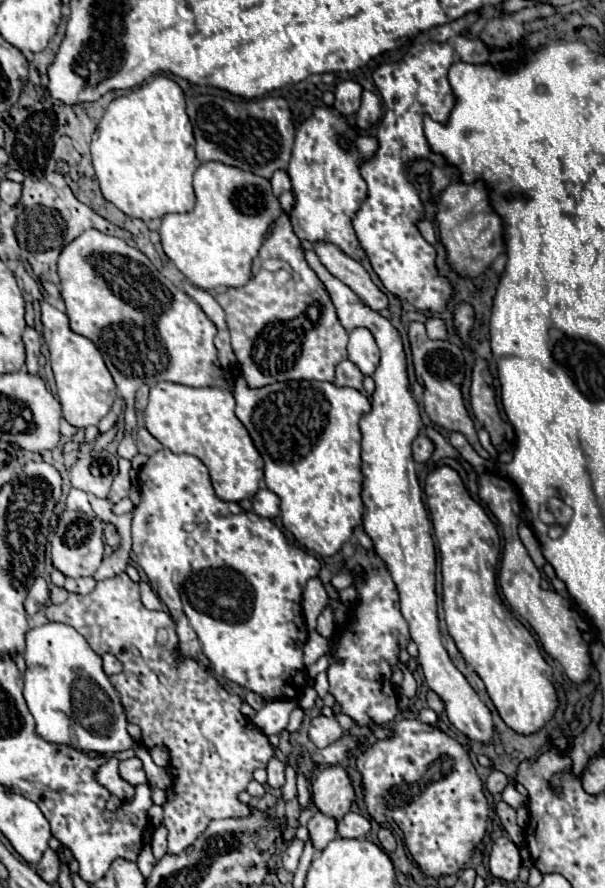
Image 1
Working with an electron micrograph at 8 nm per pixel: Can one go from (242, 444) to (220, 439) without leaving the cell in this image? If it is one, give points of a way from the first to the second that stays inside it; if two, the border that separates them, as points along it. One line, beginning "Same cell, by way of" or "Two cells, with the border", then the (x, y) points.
Same cell, by way of (231, 441)

